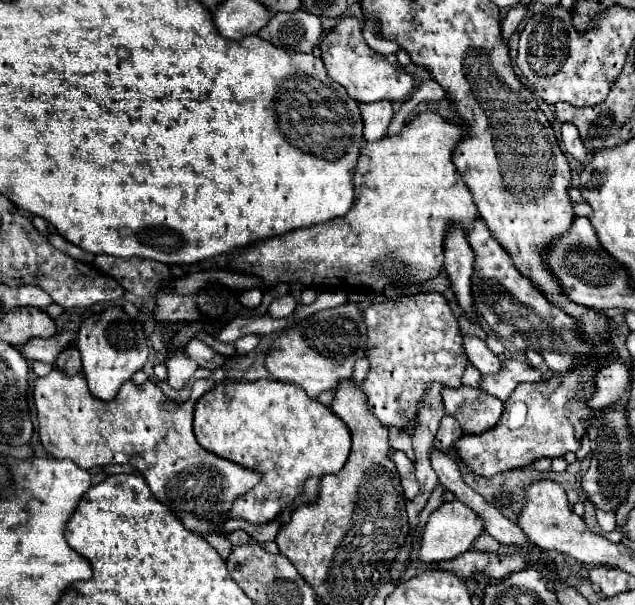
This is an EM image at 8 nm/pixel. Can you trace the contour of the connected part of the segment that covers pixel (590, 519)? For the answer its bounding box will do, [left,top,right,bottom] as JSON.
[584,501,608,537]

